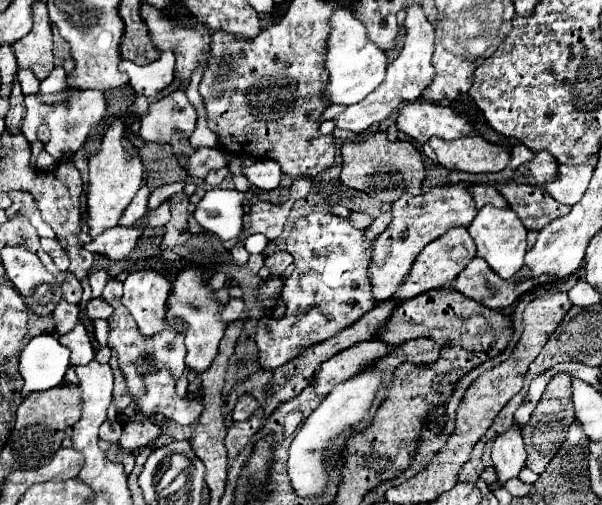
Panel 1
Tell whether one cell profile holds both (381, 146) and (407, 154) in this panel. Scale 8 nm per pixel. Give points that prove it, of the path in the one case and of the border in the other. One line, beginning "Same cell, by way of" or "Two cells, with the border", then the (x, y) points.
Same cell, by way of (390, 156)

